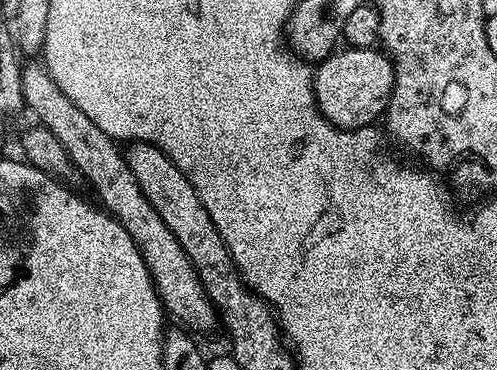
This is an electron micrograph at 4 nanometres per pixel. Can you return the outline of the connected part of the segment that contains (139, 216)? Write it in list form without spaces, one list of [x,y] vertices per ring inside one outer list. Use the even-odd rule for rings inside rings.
[[[30,61],[21,68],[22,87],[25,106],[38,114],[37,122],[47,127],[68,149],[68,157],[73,161],[83,180],[92,190],[98,194],[97,202],[108,212],[136,241],[140,253],[144,257],[144,265],[148,265],[148,273],[154,282],[154,288],[158,290],[158,297],[162,300],[163,308],[170,311],[179,319],[183,328],[194,331],[210,331],[216,324],[216,312],[210,304],[210,298],[206,296],[206,290],[198,280],[196,269],[192,261],[188,261],[188,253],[180,249],[180,241],[172,237],[172,229],[164,225],[160,213],[148,205],[148,197],[140,189],[136,177],[132,177],[132,169],[128,169],[123,148],[104,129],[98,128],[93,121],[84,117],[64,93],[60,93],[60,87],[48,73],[48,69],[41,62]],[[119,147],[119,148],[118,148]],[[191,327],[191,328],[190,328]],[[194,330],[194,331],[193,331]]]

